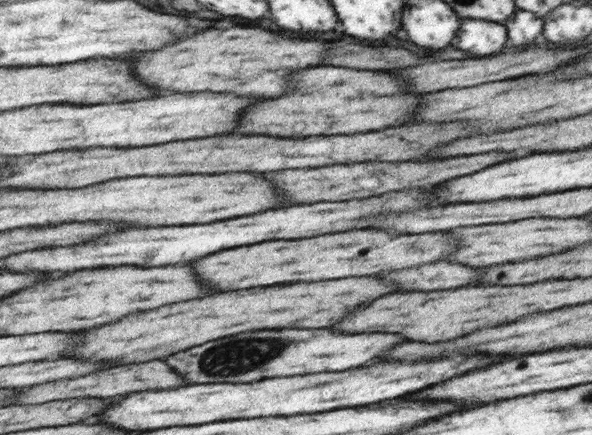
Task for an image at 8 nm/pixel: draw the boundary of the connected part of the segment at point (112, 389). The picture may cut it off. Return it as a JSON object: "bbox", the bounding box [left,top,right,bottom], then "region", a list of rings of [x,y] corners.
{"bbox":[19,360,187,404],"region":[[[155,360],[155,362],[145,362],[145,364],[129,364],[129,366],[119,366],[119,368],[109,368],[103,372],[95,372],[83,378],[73,378],[73,380],[59,380],[59,382],[47,382],[41,386],[31,386],[21,390],[19,404],[45,404],[53,400],[69,400],[69,398],[111,398],[111,396],[123,396],[131,392],[143,392],[143,390],[163,390],[163,388],[181,388],[187,386],[187,380],[179,376],[167,362]]]}

